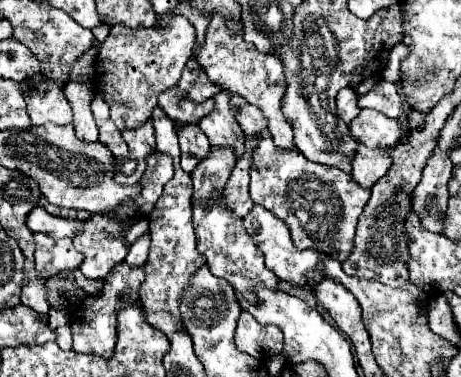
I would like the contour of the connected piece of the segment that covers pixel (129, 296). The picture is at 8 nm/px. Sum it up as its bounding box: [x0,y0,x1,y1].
[72,265,142,359]

